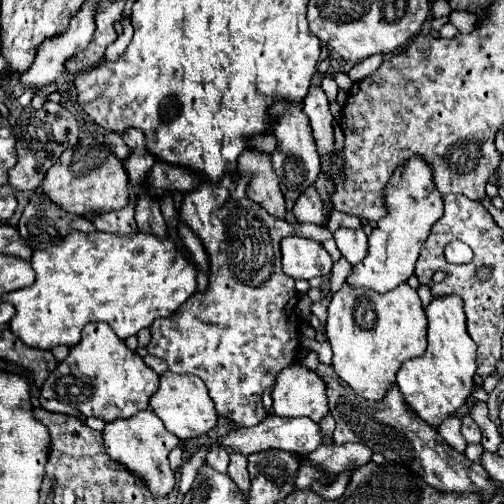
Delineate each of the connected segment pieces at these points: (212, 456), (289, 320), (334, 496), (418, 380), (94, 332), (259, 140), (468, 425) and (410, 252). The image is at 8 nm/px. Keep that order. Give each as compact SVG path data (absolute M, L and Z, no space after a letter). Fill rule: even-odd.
M210 446L206 462L210 466L214 466L214 470L218 470L218 472L226 472L226 468L228 468L228 454L220 446Z
M224 174L218 182L202 182L198 188L190 190L182 198L180 216L182 220L200 236L208 256L210 256L210 276L208 290L194 298L188 298L170 318L158 318L152 326L152 340L148 344L148 352L160 356L168 362L172 372L178 374L196 374L204 380L210 390L210 398L216 404L220 416L228 418L236 426L256 426L266 418L266 410L262 406L262 394L274 386L276 374L288 364L296 362L300 340L298 326L294 326L294 306L298 302L294 280L290 280L280 266L280 240L286 236L310 236L314 240L328 240L332 232L314 224L288 224L284 218L276 218L268 214L258 202L244 198L234 198L232 192L236 188L236 176ZM236 276L270 276L264 284L252 286Z
M351 471L342 472L336 476L336 481L332 484L322 485L319 482L313 482L310 489L324 500L337 500L345 492L351 475Z
M446 294L434 298L426 306L428 316L428 348L422 356L406 360L396 382L404 394L408 406L430 426L438 426L446 416L452 416L464 404L464 398L472 394L472 378L476 368L476 344L470 340L464 322L462 298L456 294Z
M86 324L80 342L70 348L64 362L58 364L54 374L42 386L44 398L56 398L62 404L76 408L84 416L98 416L104 422L130 418L148 408L150 396L158 390L158 374L146 366L138 352L130 350L122 338L114 334L110 324Z
M256 134L248 140L248 144L256 146L258 150L264 150L268 154L272 154L276 148L276 140L272 140L272 134Z
M468 416L462 418L462 436L466 438L468 444L480 444L480 442L482 442L480 428L478 428L478 426L468 418Z
M412 156L400 164L388 180L382 196L386 216L378 220L378 226L368 236L368 256L356 264L352 274L346 278L350 286L370 288L374 292L388 292L414 274L420 248L426 242L432 224L440 220L444 212L442 194L434 184L434 170L426 160L422 160L422 156Z

